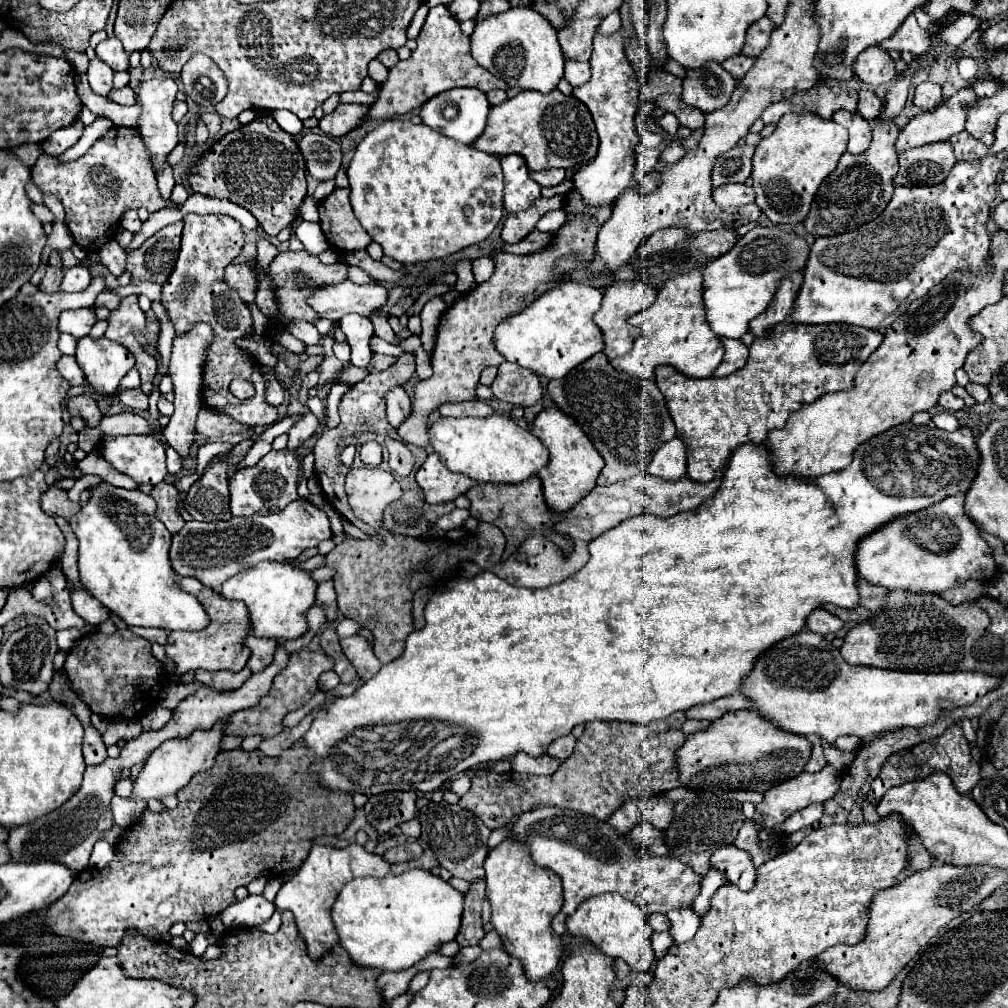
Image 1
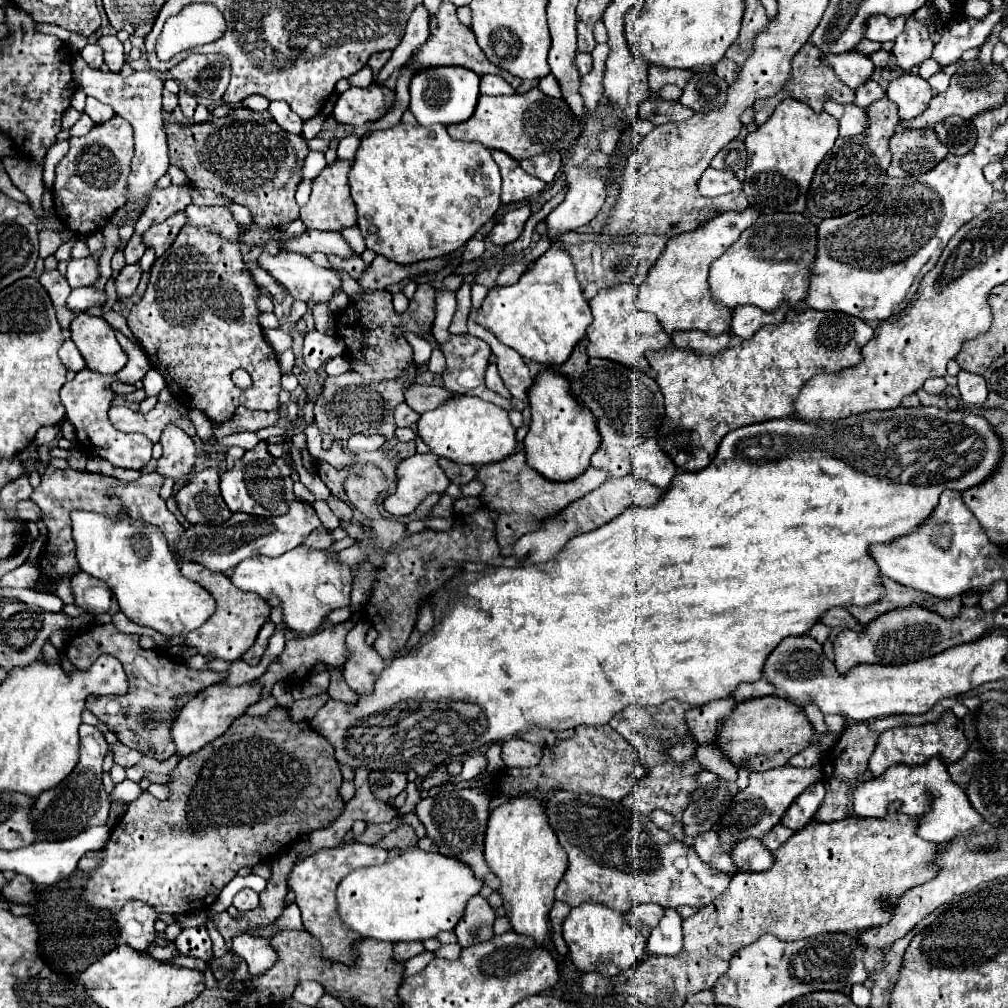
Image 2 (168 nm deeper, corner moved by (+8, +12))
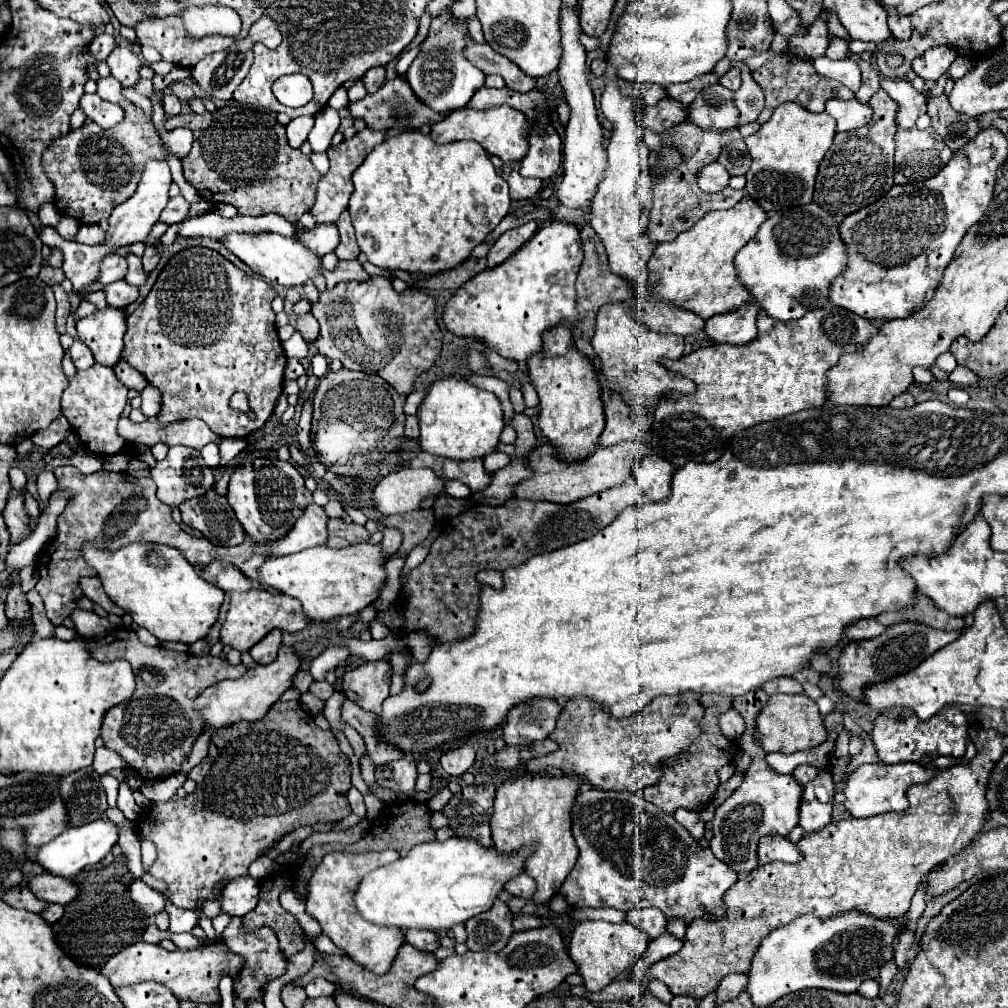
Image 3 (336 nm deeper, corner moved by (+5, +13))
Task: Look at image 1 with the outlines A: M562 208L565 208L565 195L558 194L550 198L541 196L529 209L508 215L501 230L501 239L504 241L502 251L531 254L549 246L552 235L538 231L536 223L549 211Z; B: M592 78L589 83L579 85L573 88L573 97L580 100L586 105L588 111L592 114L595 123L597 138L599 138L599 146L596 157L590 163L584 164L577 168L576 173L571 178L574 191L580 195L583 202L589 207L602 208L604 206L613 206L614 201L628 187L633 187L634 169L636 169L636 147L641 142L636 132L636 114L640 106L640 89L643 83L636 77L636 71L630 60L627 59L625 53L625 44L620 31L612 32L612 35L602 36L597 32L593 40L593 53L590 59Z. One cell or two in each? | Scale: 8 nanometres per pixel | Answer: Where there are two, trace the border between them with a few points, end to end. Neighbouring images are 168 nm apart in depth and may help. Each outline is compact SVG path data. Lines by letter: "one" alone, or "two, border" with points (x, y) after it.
A: two, border (535, 228), (521, 240), (515, 243), (503, 244)
B: one

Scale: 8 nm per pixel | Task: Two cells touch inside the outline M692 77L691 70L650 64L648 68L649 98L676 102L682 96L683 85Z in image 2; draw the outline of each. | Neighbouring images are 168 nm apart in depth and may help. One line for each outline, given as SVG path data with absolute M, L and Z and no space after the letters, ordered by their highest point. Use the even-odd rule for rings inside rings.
M650 64L648 68L649 90L660 90L666 84L678 85L678 87L683 88L683 85L692 77L691 70Z
M666 84L660 90L649 90L649 98L657 98L660 100L669 100L676 102L682 96L683 88L678 85Z

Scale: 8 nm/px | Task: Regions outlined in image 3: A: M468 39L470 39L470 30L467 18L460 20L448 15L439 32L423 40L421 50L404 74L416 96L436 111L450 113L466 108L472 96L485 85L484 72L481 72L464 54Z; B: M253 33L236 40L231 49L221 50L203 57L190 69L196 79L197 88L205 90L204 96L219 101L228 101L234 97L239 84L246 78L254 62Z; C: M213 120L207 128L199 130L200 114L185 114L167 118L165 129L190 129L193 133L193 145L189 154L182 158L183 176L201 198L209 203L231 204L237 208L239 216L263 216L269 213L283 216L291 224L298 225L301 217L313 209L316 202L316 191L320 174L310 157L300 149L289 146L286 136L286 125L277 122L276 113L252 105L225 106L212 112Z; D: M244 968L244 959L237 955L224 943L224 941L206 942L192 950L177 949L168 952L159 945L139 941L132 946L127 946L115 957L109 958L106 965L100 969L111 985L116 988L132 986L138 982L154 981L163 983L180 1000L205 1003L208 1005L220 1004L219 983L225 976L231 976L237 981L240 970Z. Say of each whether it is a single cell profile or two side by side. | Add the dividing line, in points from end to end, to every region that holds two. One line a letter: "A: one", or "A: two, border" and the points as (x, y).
A: one
B: one
C: one
D: one

